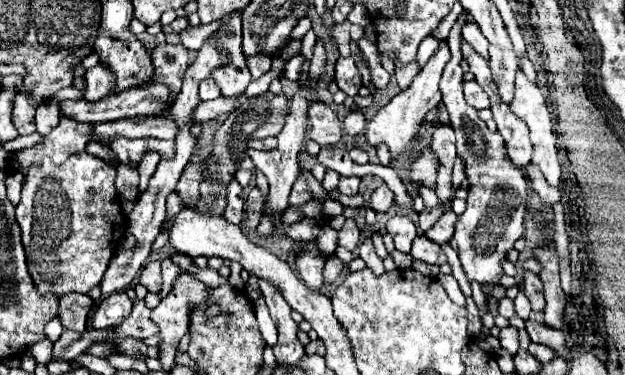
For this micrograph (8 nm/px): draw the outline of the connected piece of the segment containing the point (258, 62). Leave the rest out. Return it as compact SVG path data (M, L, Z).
M258 53L256 57L246 57L246 65L248 65L250 73L252 73L252 79L258 79L264 73L268 73L270 63L272 63L272 57L264 57L264 53Z

